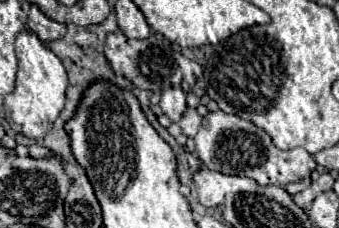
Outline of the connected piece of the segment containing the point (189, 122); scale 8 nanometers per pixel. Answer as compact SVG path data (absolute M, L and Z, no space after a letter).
M188 108L188 110L182 114L182 118L180 118L182 132L184 132L186 136L196 136L196 132L198 132L198 128L200 128L200 122L202 122L202 118L198 116L196 108Z

